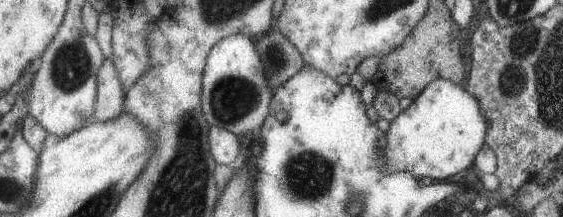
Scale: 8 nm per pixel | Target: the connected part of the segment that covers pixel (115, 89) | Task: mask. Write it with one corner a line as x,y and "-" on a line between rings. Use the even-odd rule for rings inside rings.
105,58
97,73
97,103
95,120
111,120
123,112
125,93
122,91
116,66
111,59

